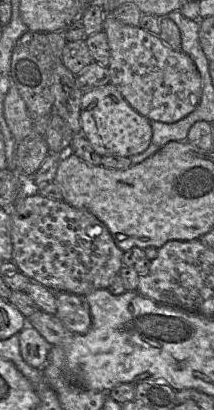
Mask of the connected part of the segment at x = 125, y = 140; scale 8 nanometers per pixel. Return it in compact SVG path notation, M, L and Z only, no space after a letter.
M112 83L83 93L80 121L81 132L100 156L117 155L130 158L144 152L152 140L150 120L133 109Z

